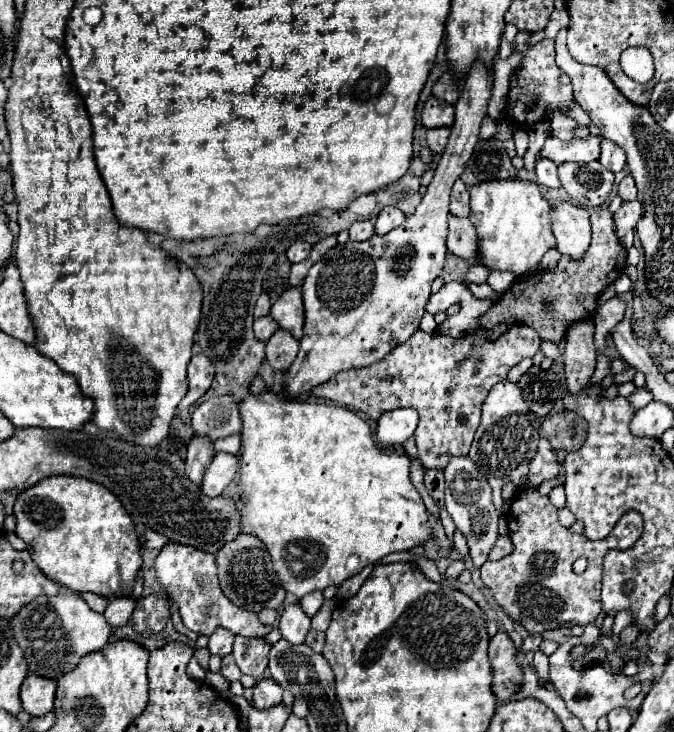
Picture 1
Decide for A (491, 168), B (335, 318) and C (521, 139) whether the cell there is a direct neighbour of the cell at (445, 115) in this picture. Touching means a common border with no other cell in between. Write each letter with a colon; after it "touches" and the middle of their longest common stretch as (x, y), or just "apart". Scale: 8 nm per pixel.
A: apart
B: touches (454, 115)
C: apart

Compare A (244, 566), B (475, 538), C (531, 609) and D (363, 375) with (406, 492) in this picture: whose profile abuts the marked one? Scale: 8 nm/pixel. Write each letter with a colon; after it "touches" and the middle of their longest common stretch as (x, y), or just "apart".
A: touches (271, 562)
B: apart
C: apart
D: touches (344, 406)

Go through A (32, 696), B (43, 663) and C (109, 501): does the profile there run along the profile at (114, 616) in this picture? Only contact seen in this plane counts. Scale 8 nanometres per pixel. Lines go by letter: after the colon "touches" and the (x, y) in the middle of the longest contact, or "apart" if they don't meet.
A: apart
B: touches (107, 621)
C: touches (120, 597)

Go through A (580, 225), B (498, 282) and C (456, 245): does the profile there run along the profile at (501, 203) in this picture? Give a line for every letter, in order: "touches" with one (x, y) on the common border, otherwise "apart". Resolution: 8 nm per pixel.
A: touches (551, 226)
B: touches (505, 270)
C: touches (478, 240)

